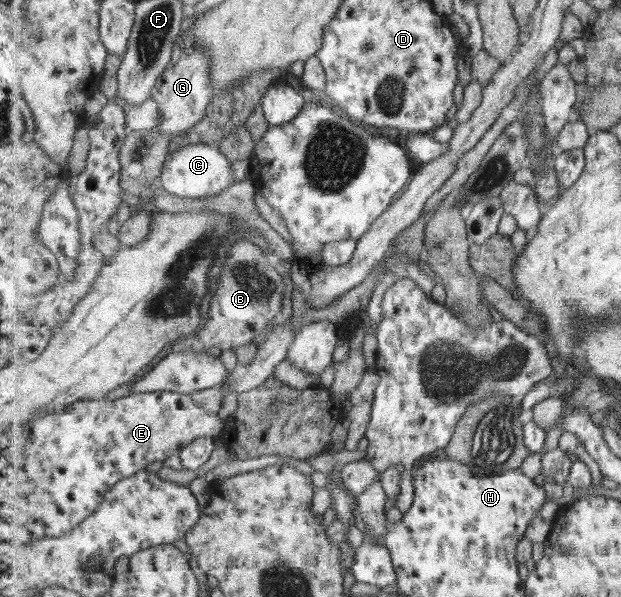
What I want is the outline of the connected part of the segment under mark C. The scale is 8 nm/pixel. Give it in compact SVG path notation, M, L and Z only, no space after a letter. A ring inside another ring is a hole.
M187 145L167 157L162 167L163 187L169 193L175 193L179 197L207 197L217 195L229 189L234 183L231 161L219 151L217 145Z

